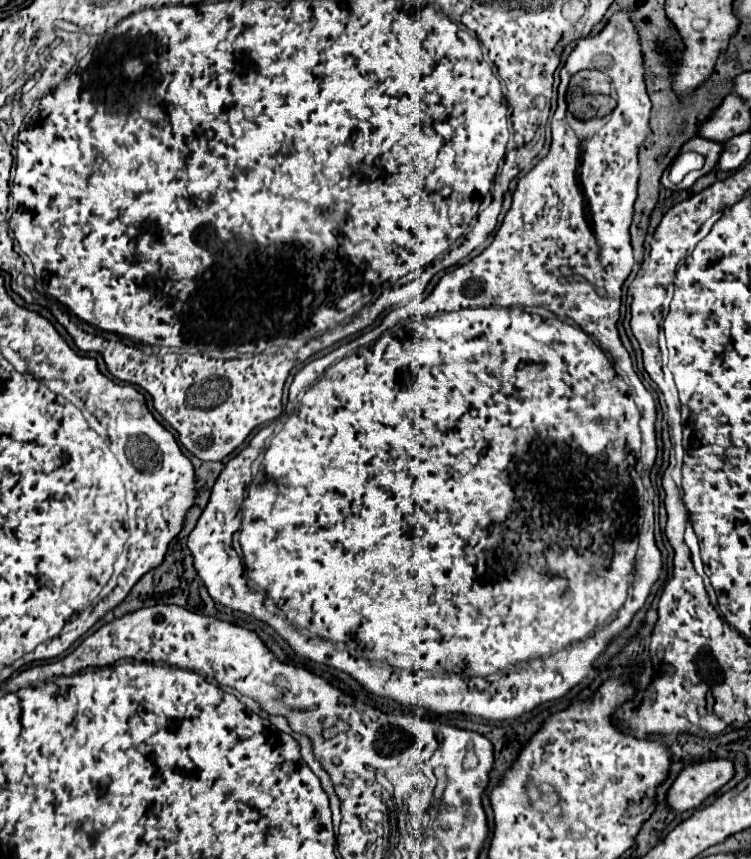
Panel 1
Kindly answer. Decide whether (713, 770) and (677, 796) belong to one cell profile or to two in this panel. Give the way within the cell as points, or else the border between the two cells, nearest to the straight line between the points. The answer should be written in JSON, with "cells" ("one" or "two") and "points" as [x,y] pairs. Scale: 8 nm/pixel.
{"cells":"one","points":[[712,773]]}

